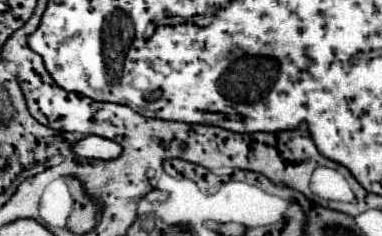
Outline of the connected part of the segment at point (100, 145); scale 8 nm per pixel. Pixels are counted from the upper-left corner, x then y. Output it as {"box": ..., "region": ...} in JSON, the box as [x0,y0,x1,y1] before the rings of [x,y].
{"box":[72,136,122,160],"region":[[[88,136],[84,140],[80,140],[78,144],[74,144],[72,148],[78,156],[82,158],[92,158],[92,160],[116,160],[122,154],[122,146],[116,142],[110,142],[106,138],[98,138],[98,136]]]}

